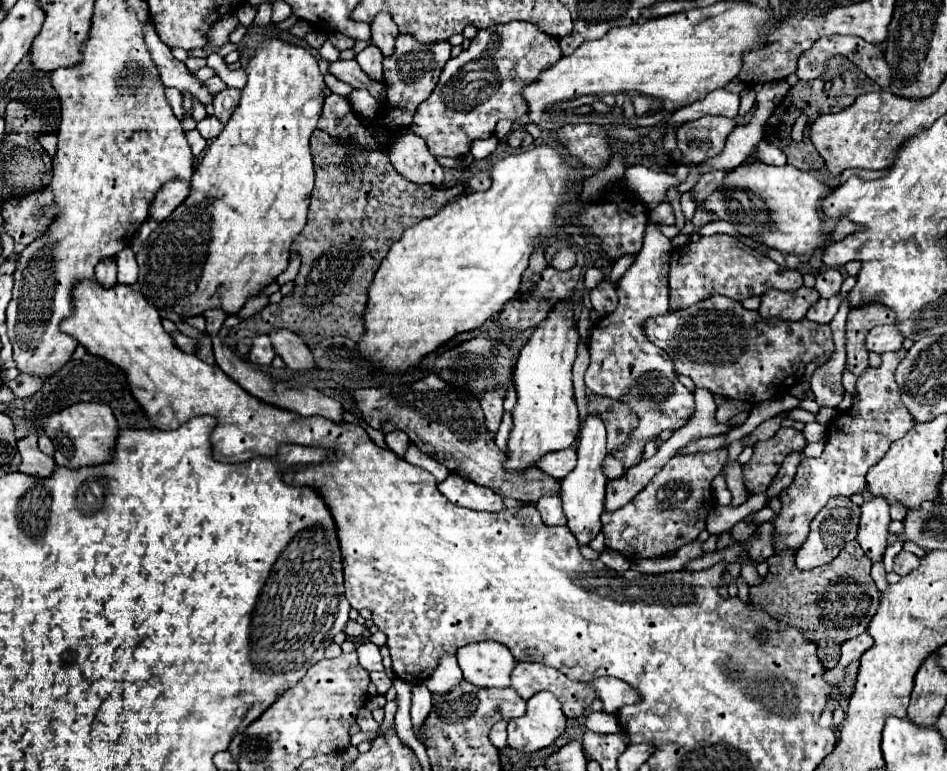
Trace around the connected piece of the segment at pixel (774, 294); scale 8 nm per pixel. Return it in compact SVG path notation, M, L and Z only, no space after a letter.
M800 286L798 290L792 290L792 292L766 290L762 294L758 312L764 318L778 316L784 320L802 320L806 316L806 310L810 308L810 304L814 304L818 298L820 298L818 290L806 288L806 286Z

